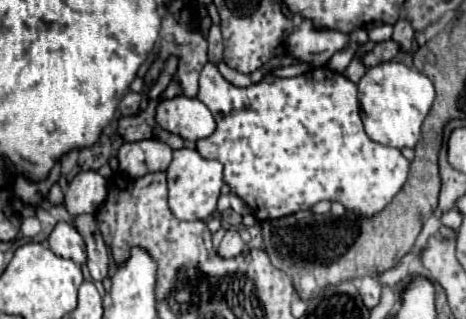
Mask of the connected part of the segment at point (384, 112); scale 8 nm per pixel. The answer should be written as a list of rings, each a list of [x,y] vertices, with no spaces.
[[[386,61],[366,69],[358,83],[358,103],[364,129],[372,141],[396,149],[414,149],[420,141],[422,123],[434,103],[434,85],[420,71],[398,61]]]

